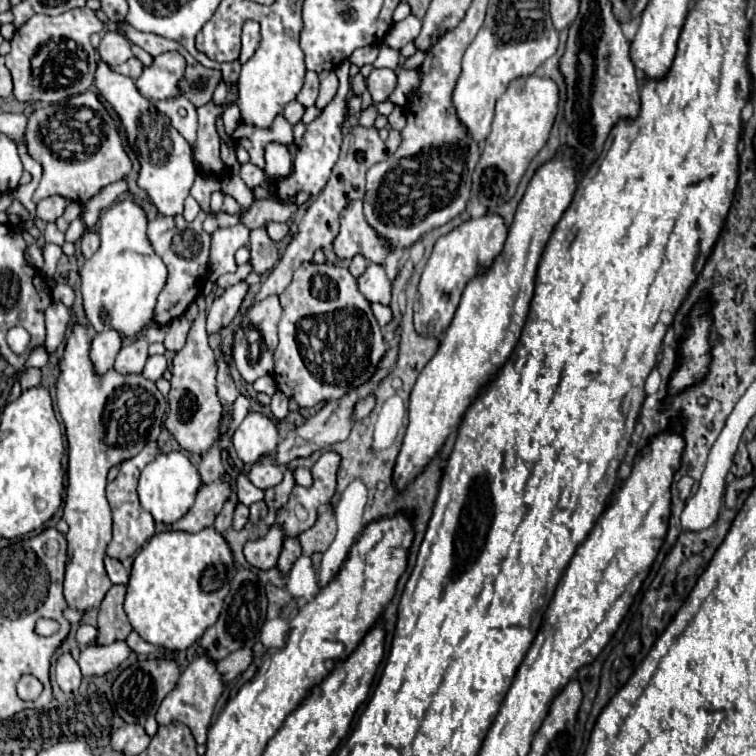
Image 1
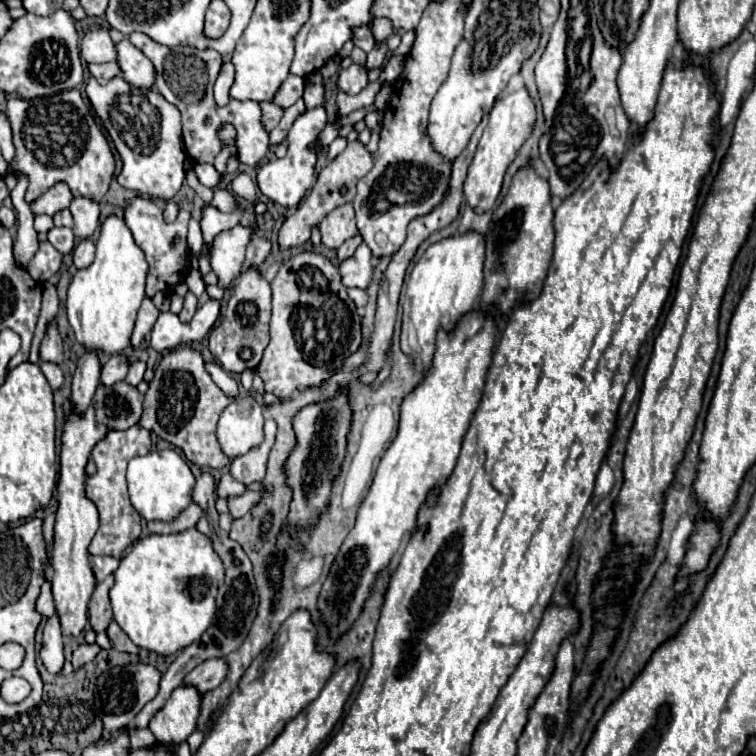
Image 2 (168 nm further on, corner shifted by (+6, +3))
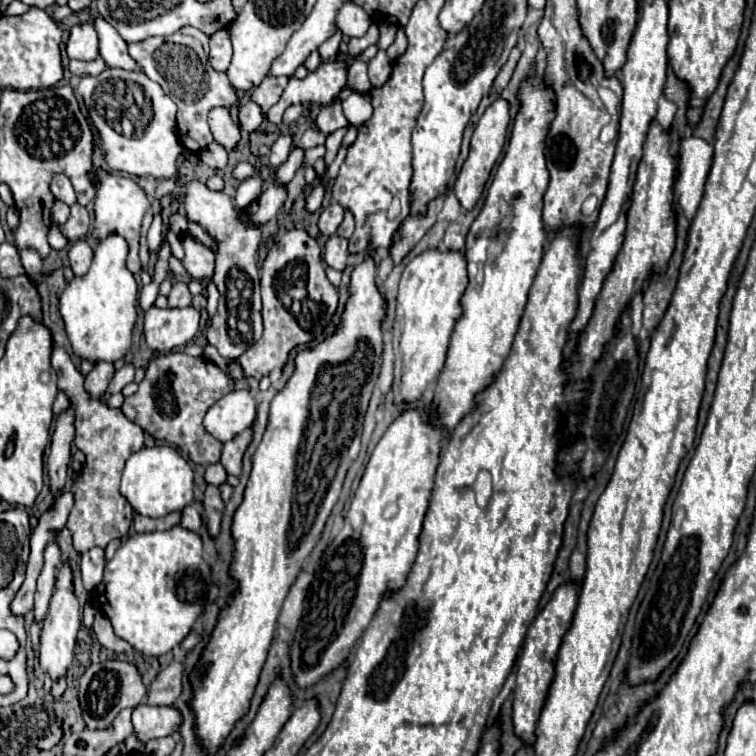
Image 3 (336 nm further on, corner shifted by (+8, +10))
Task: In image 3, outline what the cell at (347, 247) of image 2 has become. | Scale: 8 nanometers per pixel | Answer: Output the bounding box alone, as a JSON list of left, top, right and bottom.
[338,210,354,238]

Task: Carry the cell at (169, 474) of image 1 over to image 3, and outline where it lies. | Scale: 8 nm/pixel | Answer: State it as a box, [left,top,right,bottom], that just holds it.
[120,446,194,518]

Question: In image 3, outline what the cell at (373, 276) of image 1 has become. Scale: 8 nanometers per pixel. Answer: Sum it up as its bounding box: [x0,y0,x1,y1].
[324,234,348,270]

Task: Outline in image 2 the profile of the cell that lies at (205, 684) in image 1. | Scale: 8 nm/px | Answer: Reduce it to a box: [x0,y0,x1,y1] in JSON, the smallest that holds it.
[150,685,202,743]

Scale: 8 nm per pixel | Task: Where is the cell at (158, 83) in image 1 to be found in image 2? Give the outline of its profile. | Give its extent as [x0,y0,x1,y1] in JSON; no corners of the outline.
[116,39,156,89]

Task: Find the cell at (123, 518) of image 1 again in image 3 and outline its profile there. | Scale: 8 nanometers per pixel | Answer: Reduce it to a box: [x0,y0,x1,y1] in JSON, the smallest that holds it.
[52,346,144,554]

